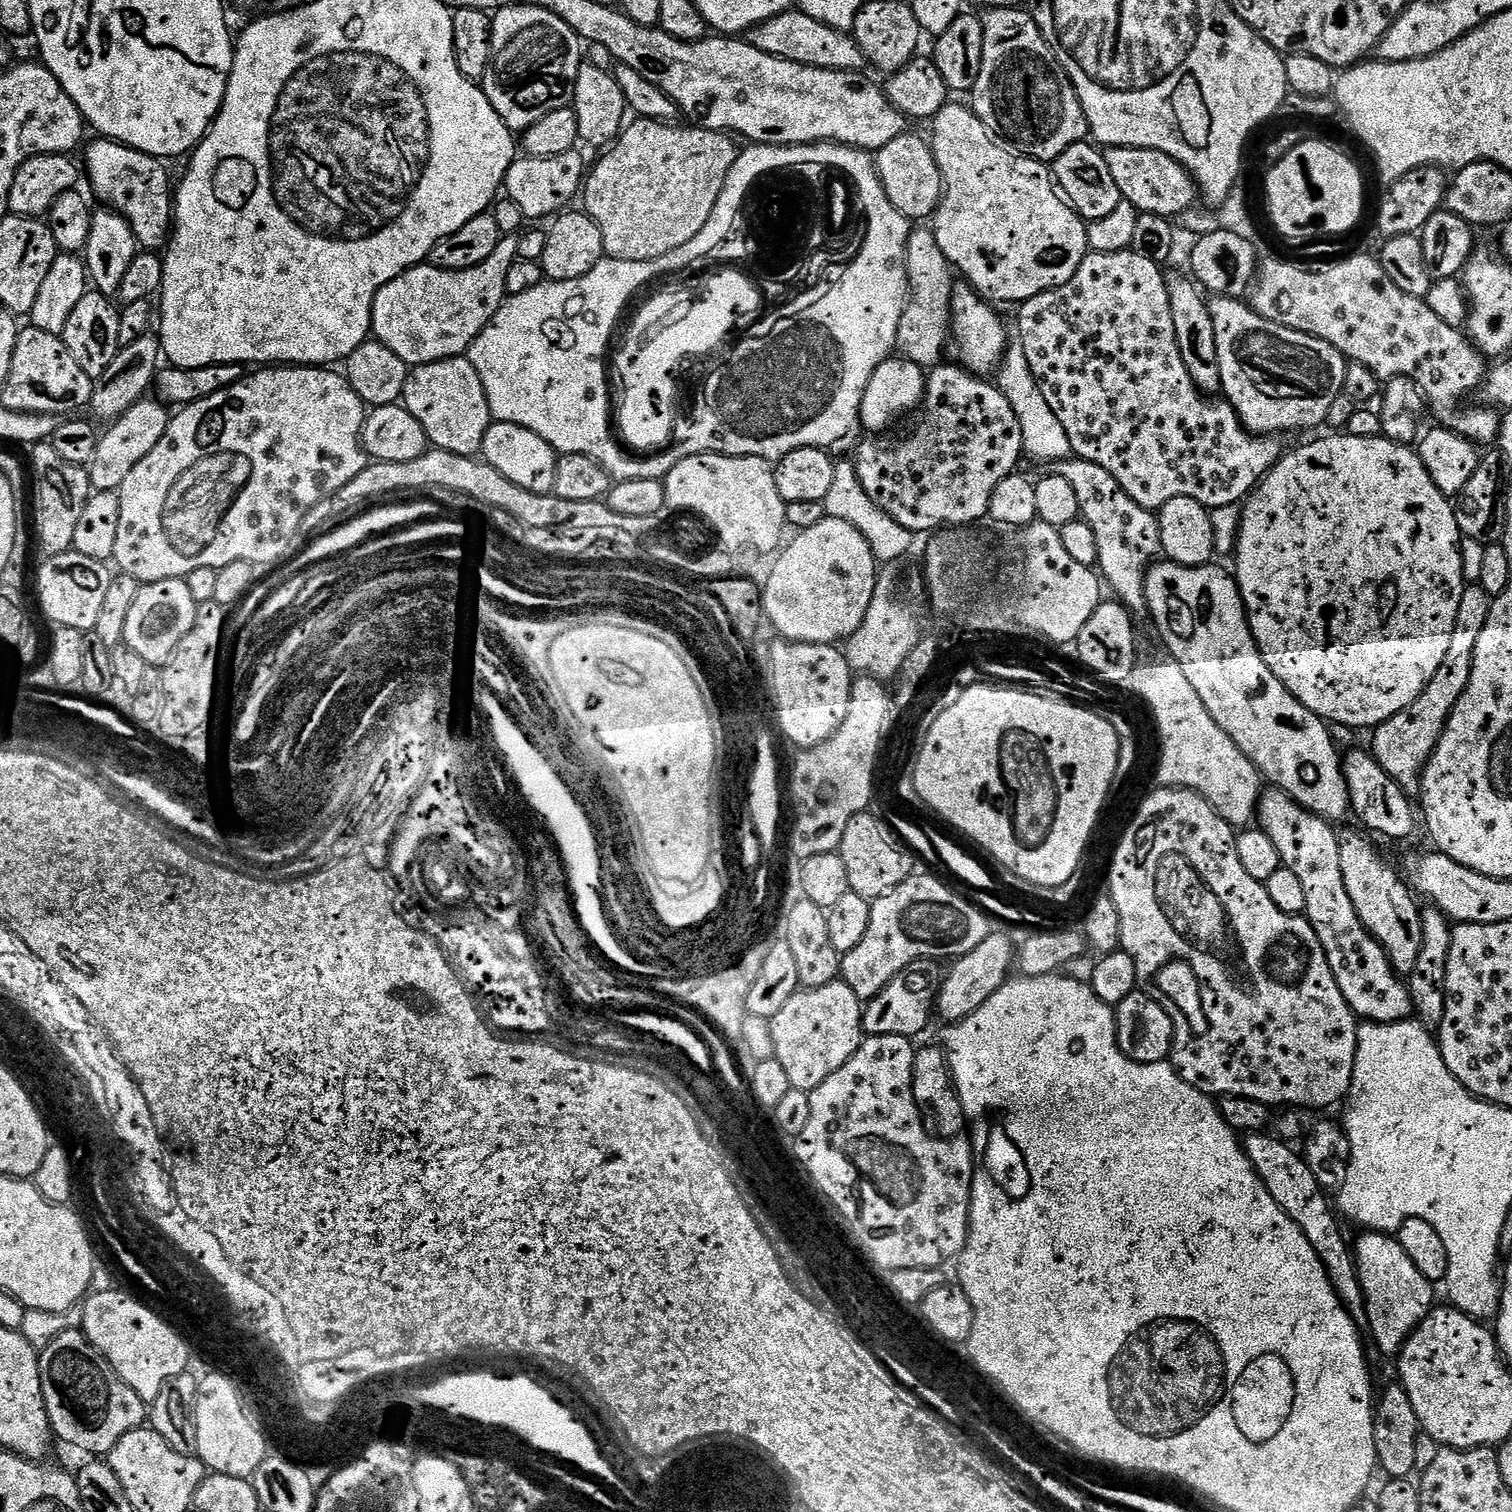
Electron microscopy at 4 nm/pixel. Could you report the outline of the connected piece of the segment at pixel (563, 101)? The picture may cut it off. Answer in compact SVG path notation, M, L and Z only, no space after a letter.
M538 6L497 8L492 16L492 57L482 87L498 118L513 134L523 134L546 114L571 105L581 63L580 35L550 10Z

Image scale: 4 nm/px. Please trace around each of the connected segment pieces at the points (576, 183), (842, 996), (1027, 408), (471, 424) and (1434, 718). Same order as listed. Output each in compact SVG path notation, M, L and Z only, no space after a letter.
M573 150L566 154L554 154L554 158L534 158L524 154L512 161L502 188L507 199L513 200L518 210L522 210L525 221L547 221L563 213L571 205L568 203L581 195L586 179L586 164L584 168L584 160L578 153Z
M837 978L816 989L805 988L794 994L771 1021L774 1059L786 1070L793 1088L812 1092L834 1070L838 1070L860 1048L862 1002Z
M1018 346L1009 347L998 369L998 387L1002 394L1014 406L1014 414L1018 414L1018 423L1022 426L1022 442L1024 451L1036 460L1059 462L1073 455L1070 438L1066 438L1066 430L1062 422L1054 418L1054 410L1046 406L1046 398L1042 398L1042 390L1038 390L1038 382L1030 372L1030 362L1026 362L1026 354Z
M464 356L415 365L406 378L402 403L414 418L418 418L433 449L441 448L450 454L463 456L481 455L486 430L494 421L482 378L478 378L478 370L474 370Z
M1478 582L1467 585L1462 594L1462 602L1458 602L1458 618L1454 618L1454 634L1450 638L1450 650L1446 650L1446 658L1442 658L1442 666L1438 666L1438 674L1428 683L1424 693L1406 710L1394 714L1386 722L1376 725L1371 733L1370 751L1375 756L1382 770L1402 786L1409 794L1419 793L1420 779L1428 760L1434 754L1436 744L1448 721L1452 707L1462 698L1466 686L1470 682L1470 674L1474 666L1474 646L1478 646L1478 634L1486 626L1486 618L1490 618L1490 610L1494 597L1486 594Z

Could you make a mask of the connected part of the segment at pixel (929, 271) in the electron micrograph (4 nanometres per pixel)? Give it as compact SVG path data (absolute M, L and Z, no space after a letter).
M916 226L908 236L906 246L906 262L908 263L908 287L910 295L908 305L902 314L902 322L898 322L898 338L896 348L903 359L914 362L918 367L931 370L941 363L940 355L944 352L944 343L950 340L950 289L953 287L953 269L948 260L942 254L942 250L936 244L936 233L931 227Z

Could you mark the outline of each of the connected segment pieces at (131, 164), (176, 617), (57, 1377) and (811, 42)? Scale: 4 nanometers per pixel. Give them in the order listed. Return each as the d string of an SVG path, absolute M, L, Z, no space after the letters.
M96 138L88 148L86 180L88 176L92 183L91 195L124 217L134 230L137 245L144 250L163 249L174 227L174 180L172 184L164 164L161 157L139 152L117 140Z
M166 578L162 582L142 584L126 618L123 647L138 654L148 666L166 665L183 638L195 626L196 610L197 604L190 595L187 579Z
M75 1330L58 1334L40 1352L40 1377L42 1394L46 1402L48 1417L52 1423L55 1439L80 1452L89 1452L92 1458L104 1458L118 1446L118 1442L130 1430L141 1427L146 1420L146 1405L122 1378L106 1362L106 1358L84 1337L83 1331Z
M789 10L770 18L766 22L749 28L746 39L750 46L790 62L815 68L832 68L836 72L854 72L865 67L862 50L847 32L833 32L822 22L810 18L810 14L799 10Z

